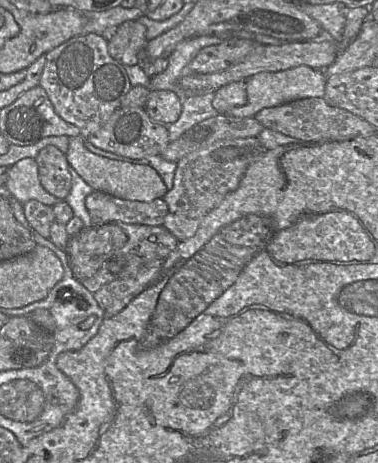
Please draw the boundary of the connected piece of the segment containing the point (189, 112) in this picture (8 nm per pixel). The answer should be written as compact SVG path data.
M214 92L196 94L183 98L183 107L179 119L168 125L169 140L178 139L183 133L201 121L218 114L213 107Z

